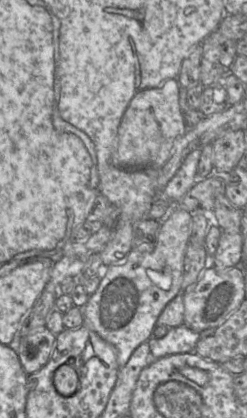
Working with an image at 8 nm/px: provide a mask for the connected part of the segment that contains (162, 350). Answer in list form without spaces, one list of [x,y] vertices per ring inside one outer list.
[[[181,325],[169,328],[164,337],[151,337],[147,343],[150,347],[152,359],[159,359],[166,356],[194,352],[199,337],[200,332]]]

